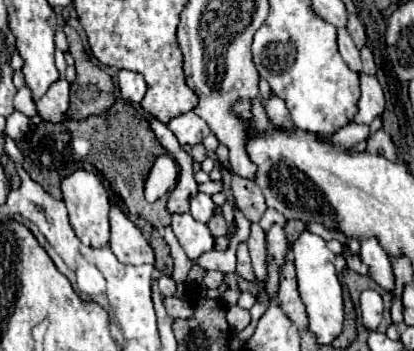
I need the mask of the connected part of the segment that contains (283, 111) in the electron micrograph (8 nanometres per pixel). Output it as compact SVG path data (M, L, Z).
M270 91L270 97L264 101L264 107L266 107L266 113L268 113L270 121L272 121L276 127L292 129L290 113L288 113L288 109L286 109L284 101L282 101L274 91Z

